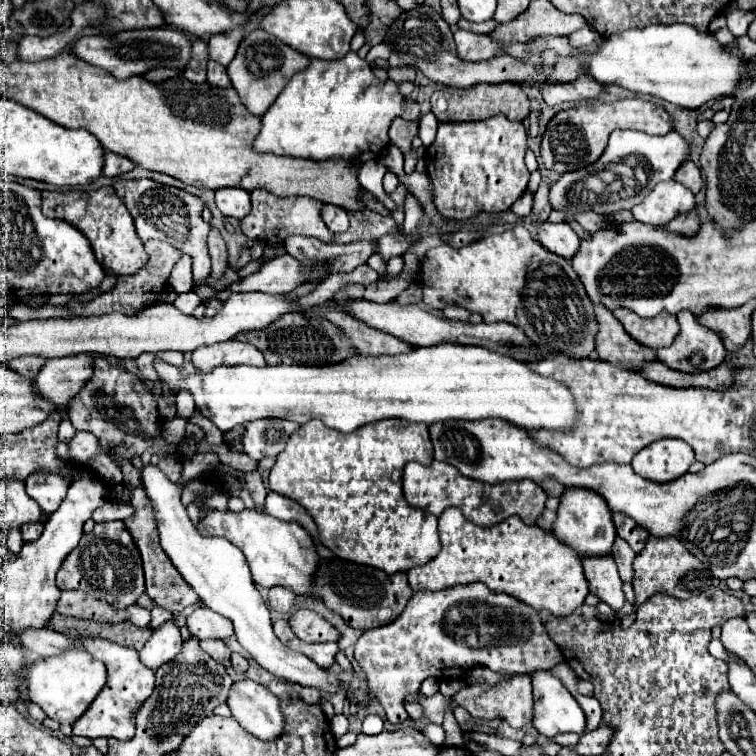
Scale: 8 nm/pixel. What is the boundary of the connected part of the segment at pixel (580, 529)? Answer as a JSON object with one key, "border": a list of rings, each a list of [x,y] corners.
{"border":[[[566,488],[564,496],[560,496],[560,506],[556,510],[556,520],[552,532],[558,540],[572,546],[580,556],[604,556],[610,554],[616,530],[612,522],[612,512],[608,512],[608,504],[596,496],[596,492],[588,492],[588,488]]]}

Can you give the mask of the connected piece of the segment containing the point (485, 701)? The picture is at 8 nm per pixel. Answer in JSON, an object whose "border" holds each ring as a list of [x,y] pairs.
{"border":[[[514,674],[496,686],[488,684],[472,684],[464,686],[452,696],[452,702],[464,710],[470,712],[474,718],[484,718],[484,720],[494,720],[500,718],[508,722],[512,728],[522,728],[532,724],[532,684],[528,674]]]}

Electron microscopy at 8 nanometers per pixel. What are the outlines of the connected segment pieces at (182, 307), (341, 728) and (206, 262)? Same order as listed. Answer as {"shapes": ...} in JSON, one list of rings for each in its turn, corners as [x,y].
{"shapes":[[[[196,292],[178,294],[178,298],[176,298],[176,302],[174,302],[174,306],[176,306],[180,312],[184,312],[184,314],[192,314],[192,312],[196,310],[196,306],[200,306],[200,304],[202,304],[202,300],[198,298]]],[[[336,714],[332,720],[330,720],[330,726],[332,726],[332,732],[336,738],[340,738],[346,730],[348,730],[348,718],[344,714]]],[[[118,180],[114,182],[114,190],[132,214],[138,238],[142,242],[148,242],[152,238],[168,242],[184,254],[192,256],[194,278],[206,278],[210,274],[210,254],[206,246],[210,224],[202,220],[202,198],[192,196],[180,188],[158,184],[154,180]]]]}

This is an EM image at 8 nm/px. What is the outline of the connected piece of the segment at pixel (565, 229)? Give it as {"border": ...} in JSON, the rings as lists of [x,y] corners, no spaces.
{"border":[[[544,222],[540,228],[538,228],[538,242],[558,254],[558,256],[564,256],[564,258],[572,258],[580,246],[580,238],[578,234],[566,224],[566,222],[560,222],[560,224],[552,224],[552,222]]]}

